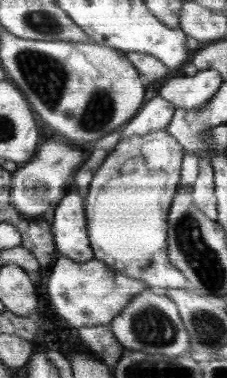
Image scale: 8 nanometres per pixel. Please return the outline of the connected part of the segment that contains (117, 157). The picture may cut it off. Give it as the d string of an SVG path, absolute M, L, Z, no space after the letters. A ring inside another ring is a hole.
M164 129L150 131L146 135L121 137L118 145L104 159L104 165L97 170L96 175L92 178L88 195L85 197L87 234L96 260L104 261L110 269L114 269L126 277L140 279L151 287L193 289L186 276L176 266L172 265L167 254L168 215L171 203L174 201L174 195L179 187L184 154L178 140ZM132 175L136 175L138 179L154 179L156 187L134 189L134 187L116 183L116 179L114 179L114 177L132 177Z

